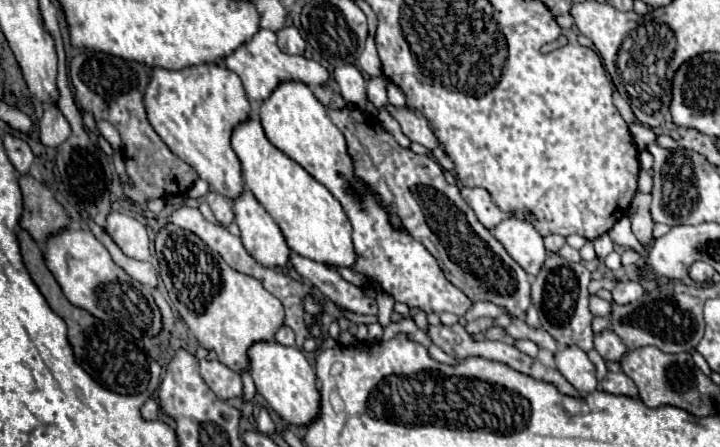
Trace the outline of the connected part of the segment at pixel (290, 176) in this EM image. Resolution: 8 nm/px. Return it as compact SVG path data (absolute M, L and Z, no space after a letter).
M251 117L235 127L231 145L241 161L245 187L275 219L291 251L323 265L353 269L357 255L351 243L351 223L341 203L329 193L329 189L313 179L299 163L271 145L257 117Z

